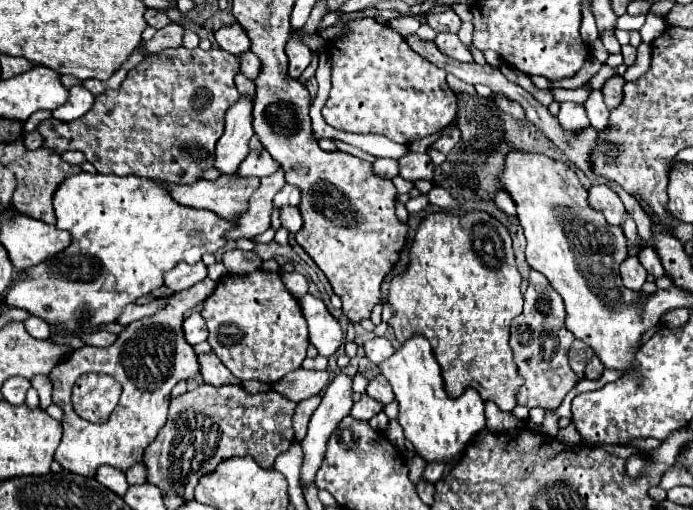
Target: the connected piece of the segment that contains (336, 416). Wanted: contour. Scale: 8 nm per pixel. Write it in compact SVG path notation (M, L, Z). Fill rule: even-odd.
M347 374L335 376L335 380L327 386L317 412L311 416L309 432L301 442L305 452L305 460L301 468L301 484L313 482L313 476L325 452L327 438L337 428L337 424L349 414L353 406L351 396L353 396L353 380Z

